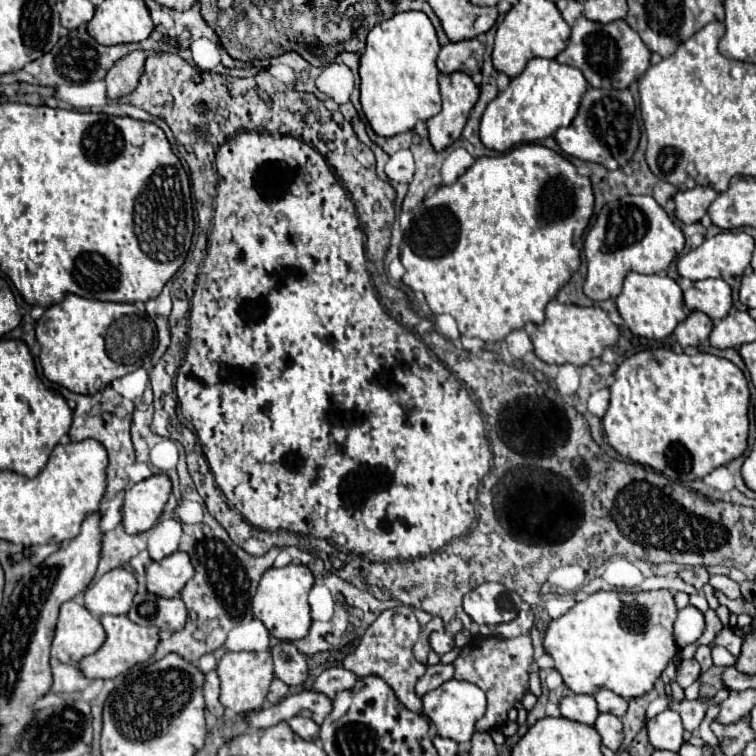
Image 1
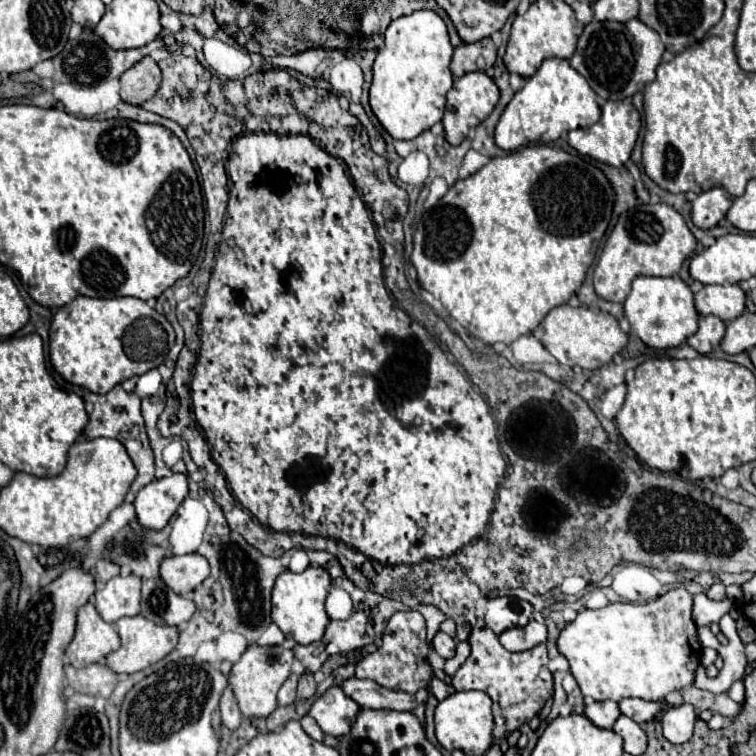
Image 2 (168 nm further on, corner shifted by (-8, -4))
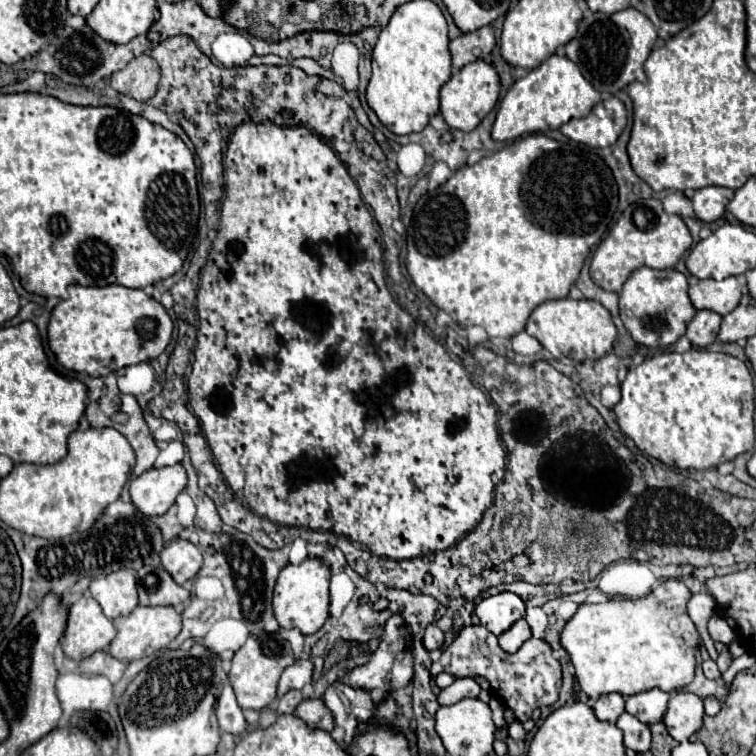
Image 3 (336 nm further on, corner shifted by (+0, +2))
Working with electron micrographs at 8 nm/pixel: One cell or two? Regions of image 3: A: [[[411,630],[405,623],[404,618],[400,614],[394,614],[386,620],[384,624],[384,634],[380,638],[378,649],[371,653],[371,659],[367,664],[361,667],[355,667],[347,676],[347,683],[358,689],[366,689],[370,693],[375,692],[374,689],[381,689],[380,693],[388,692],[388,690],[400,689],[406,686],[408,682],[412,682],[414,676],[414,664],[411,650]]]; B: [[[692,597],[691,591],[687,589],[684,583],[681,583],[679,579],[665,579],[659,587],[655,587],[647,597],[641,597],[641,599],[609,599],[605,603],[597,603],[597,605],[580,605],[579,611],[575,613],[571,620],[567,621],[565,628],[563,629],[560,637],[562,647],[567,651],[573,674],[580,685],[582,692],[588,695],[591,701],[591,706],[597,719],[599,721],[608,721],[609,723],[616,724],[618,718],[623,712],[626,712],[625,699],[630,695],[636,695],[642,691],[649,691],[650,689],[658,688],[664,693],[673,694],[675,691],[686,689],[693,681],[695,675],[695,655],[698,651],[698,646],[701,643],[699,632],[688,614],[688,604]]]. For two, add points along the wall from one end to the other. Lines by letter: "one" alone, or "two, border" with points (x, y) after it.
A: one
B: two, border (625, 698), (618, 692), (609, 692), (591, 701)

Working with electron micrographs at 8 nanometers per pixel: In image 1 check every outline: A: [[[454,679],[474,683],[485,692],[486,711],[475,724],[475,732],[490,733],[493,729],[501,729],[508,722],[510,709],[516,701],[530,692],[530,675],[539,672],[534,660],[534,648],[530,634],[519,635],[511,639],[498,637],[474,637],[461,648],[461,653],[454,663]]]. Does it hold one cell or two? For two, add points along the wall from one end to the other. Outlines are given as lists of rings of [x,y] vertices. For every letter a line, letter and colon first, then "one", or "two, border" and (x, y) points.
A: one

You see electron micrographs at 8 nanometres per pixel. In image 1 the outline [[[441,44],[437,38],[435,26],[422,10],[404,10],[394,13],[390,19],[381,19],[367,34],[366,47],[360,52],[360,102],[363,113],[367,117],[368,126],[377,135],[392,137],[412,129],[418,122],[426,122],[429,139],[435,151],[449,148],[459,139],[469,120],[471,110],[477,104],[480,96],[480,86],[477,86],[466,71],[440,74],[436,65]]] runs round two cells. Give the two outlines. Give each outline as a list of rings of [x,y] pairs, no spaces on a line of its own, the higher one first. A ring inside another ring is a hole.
[[[404,10],[394,13],[390,19],[381,19],[367,34],[366,47],[360,52],[360,102],[363,113],[367,117],[368,126],[377,135],[392,137],[412,129],[418,122],[431,119],[442,108],[442,97],[438,79],[439,69],[436,65],[437,56],[440,53],[441,44],[437,38],[435,26],[427,14],[422,10]]]
[[[455,71],[455,73],[440,74],[438,79],[440,96],[442,97],[442,108],[437,115],[426,121],[429,131],[429,139],[435,151],[443,151],[449,148],[454,141],[459,139],[461,133],[469,120],[471,110],[477,104],[480,96],[480,86],[477,86],[470,74],[466,71]]]

